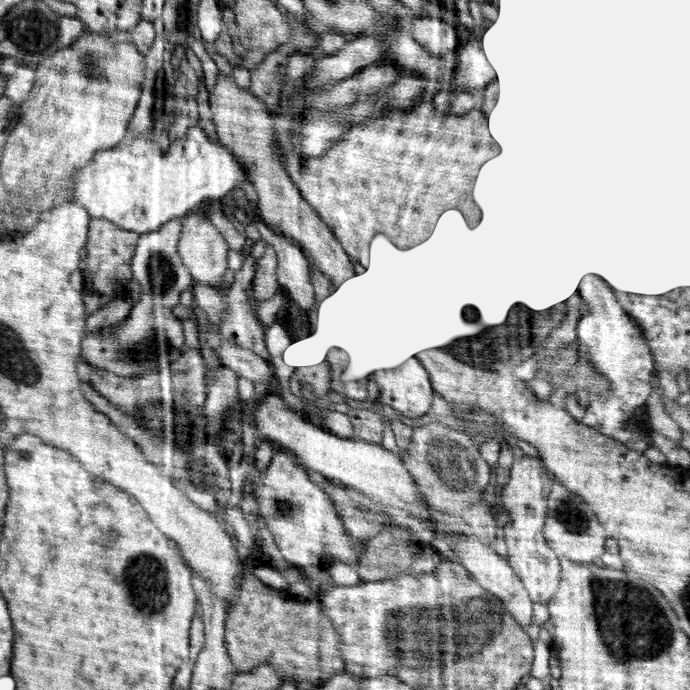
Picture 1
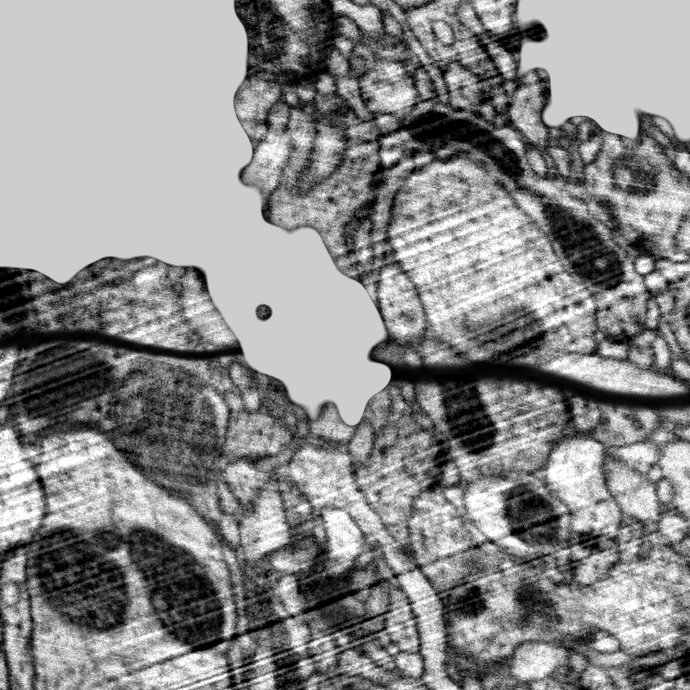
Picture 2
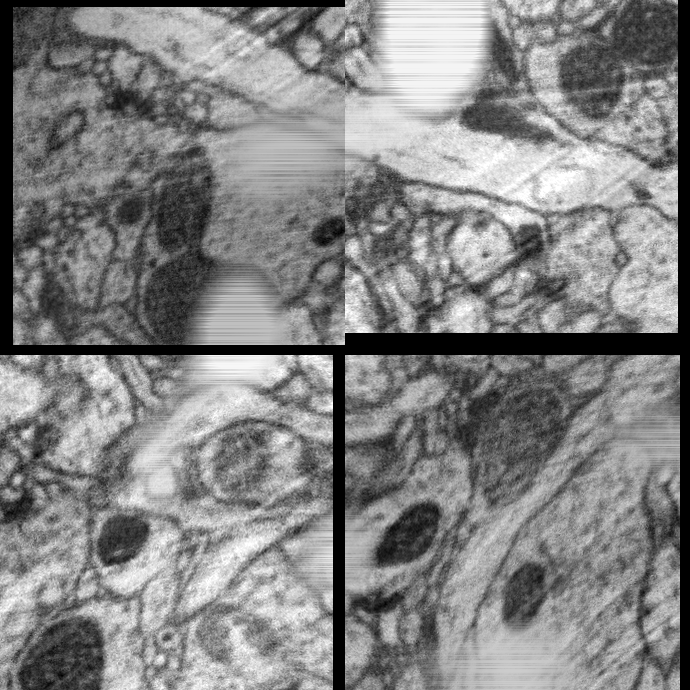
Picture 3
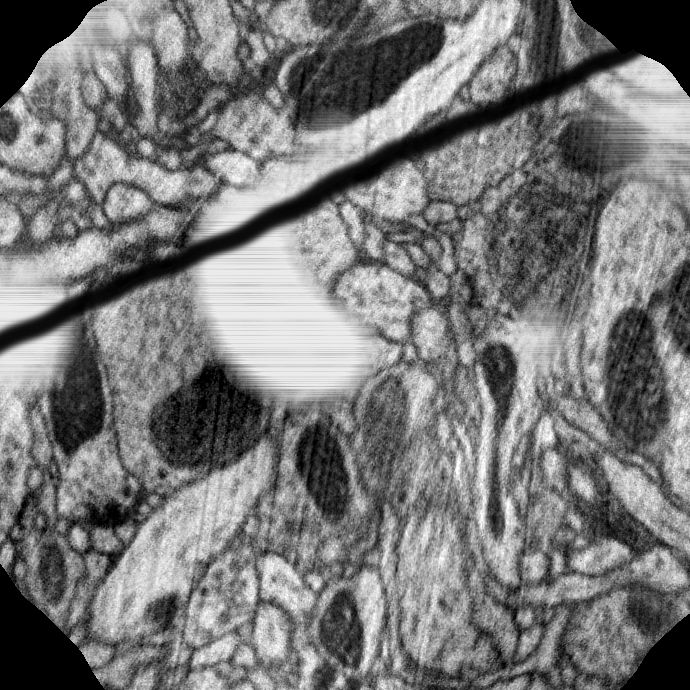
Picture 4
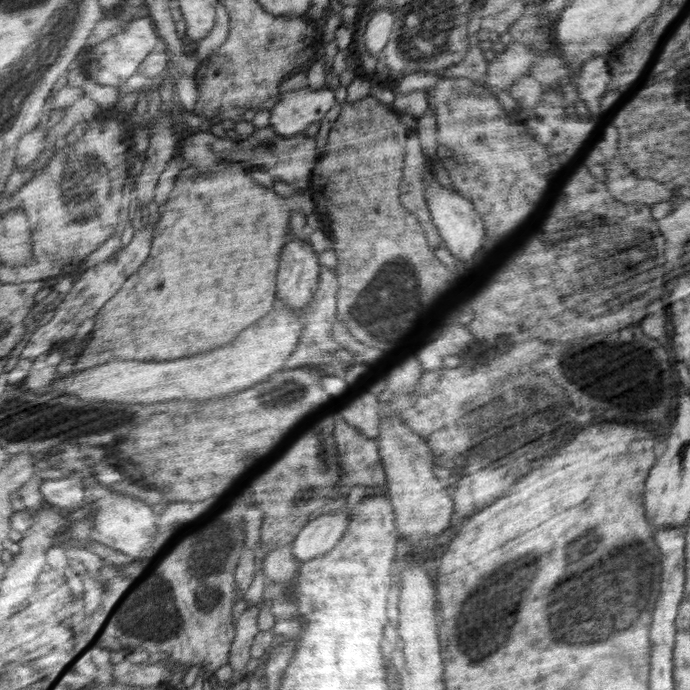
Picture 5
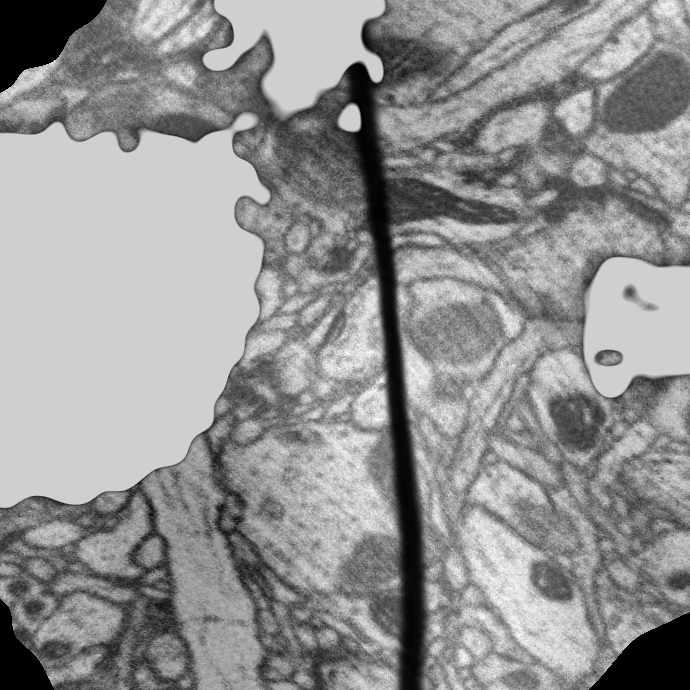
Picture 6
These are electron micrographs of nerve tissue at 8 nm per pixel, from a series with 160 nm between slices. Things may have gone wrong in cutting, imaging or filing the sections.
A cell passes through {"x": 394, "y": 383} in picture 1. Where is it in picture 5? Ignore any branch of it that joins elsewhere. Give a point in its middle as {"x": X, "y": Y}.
{"x": 298, "y": 268}

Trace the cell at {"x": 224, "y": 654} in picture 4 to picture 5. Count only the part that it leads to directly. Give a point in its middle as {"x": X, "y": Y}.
{"x": 64, "y": 493}

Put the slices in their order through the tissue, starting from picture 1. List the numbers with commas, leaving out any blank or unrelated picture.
1, 3, 6, 4, 2, 5

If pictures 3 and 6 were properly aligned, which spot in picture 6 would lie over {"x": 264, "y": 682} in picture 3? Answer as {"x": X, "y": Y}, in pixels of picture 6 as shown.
{"x": 629, "y": 206}

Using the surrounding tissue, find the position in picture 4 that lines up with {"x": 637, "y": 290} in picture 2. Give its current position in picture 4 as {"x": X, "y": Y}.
{"x": 77, "y": 488}

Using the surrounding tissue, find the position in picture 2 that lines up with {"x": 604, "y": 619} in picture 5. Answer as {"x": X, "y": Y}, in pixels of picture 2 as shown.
{"x": 79, "y": 612}

